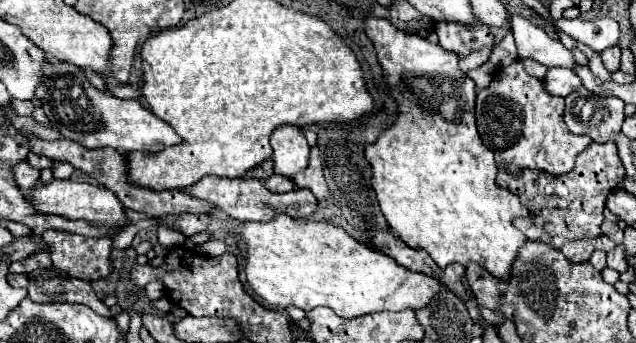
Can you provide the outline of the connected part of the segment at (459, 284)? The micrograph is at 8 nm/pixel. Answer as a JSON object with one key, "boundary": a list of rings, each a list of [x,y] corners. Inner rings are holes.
{"boundary":[[[448,264],[446,266],[446,286],[456,292],[456,296],[464,298],[464,282],[462,282],[462,276],[464,276],[464,266],[460,264]]]}

